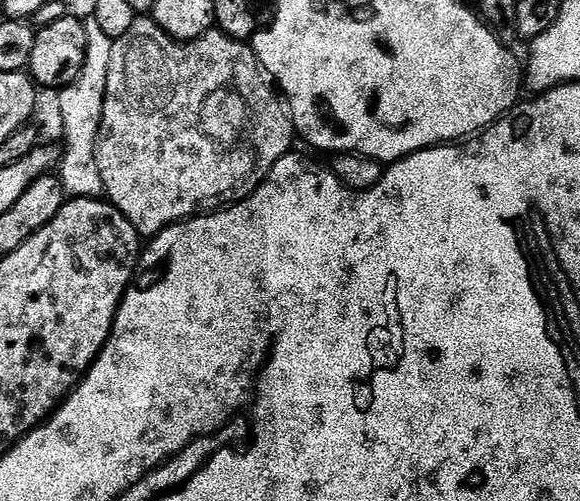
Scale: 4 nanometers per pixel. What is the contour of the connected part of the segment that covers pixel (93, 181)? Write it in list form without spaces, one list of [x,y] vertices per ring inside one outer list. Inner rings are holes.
[[[88,18],[84,20],[84,29],[88,45],[86,46],[86,62],[82,66],[82,74],[70,86],[59,89],[60,116],[64,119],[64,144],[62,159],[58,165],[58,175],[64,195],[77,200],[95,200],[104,196],[102,174],[98,174],[96,165],[96,139],[100,133],[100,119],[104,113],[104,95],[106,94],[106,74],[110,62],[112,41],[102,34],[98,22]]]

